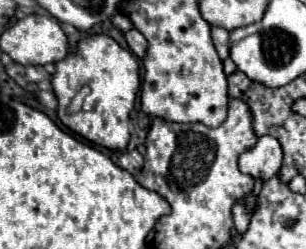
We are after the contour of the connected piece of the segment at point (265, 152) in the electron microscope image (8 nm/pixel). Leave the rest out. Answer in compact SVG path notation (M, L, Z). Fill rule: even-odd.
M265 135L257 139L257 145L253 149L245 151L239 157L239 167L243 173L251 175L253 179L267 181L279 173L281 161L283 161L283 151L279 141L271 135Z

